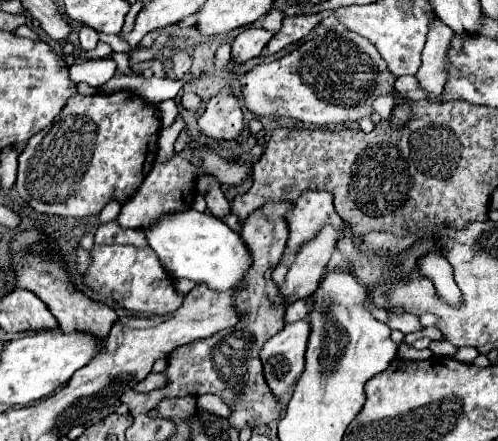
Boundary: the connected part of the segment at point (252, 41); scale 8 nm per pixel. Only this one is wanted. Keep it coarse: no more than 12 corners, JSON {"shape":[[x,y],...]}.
{"shape":[[245,28],[231,48],[233,62],[261,54],[271,40],[265,28]]}

